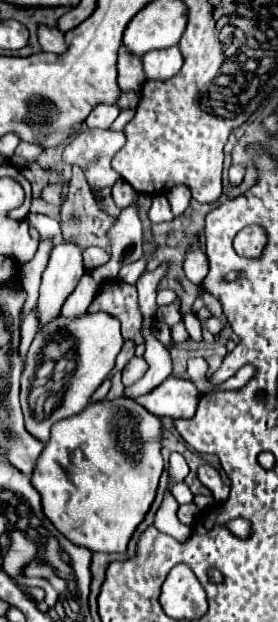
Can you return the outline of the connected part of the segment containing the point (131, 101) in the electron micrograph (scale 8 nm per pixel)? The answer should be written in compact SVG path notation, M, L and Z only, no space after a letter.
M121 90L121 94L119 94L119 100L117 100L117 104L123 108L123 110L135 110L137 108L137 102L139 102L139 94L137 92L123 92Z

